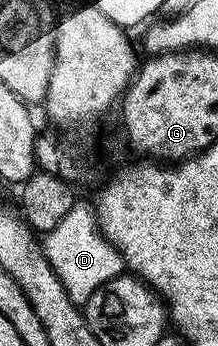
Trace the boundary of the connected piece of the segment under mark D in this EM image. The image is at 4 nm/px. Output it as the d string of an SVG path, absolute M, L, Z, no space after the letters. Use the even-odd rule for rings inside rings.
M75 204L52 228L44 238L46 258L64 284L68 296L76 303L84 304L108 280L118 277L123 273L124 263L120 252L102 234L102 227L98 224L98 216L93 205L82 206Z

